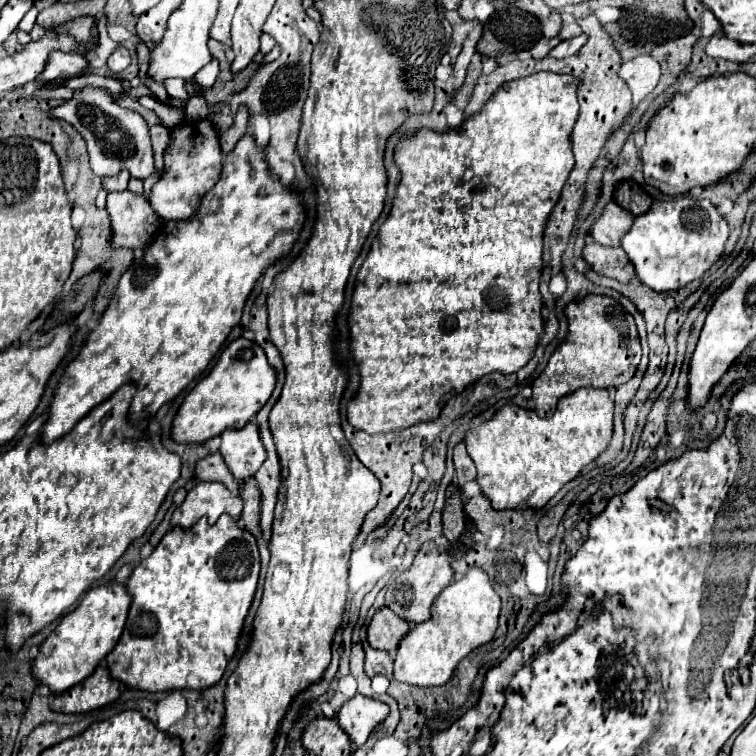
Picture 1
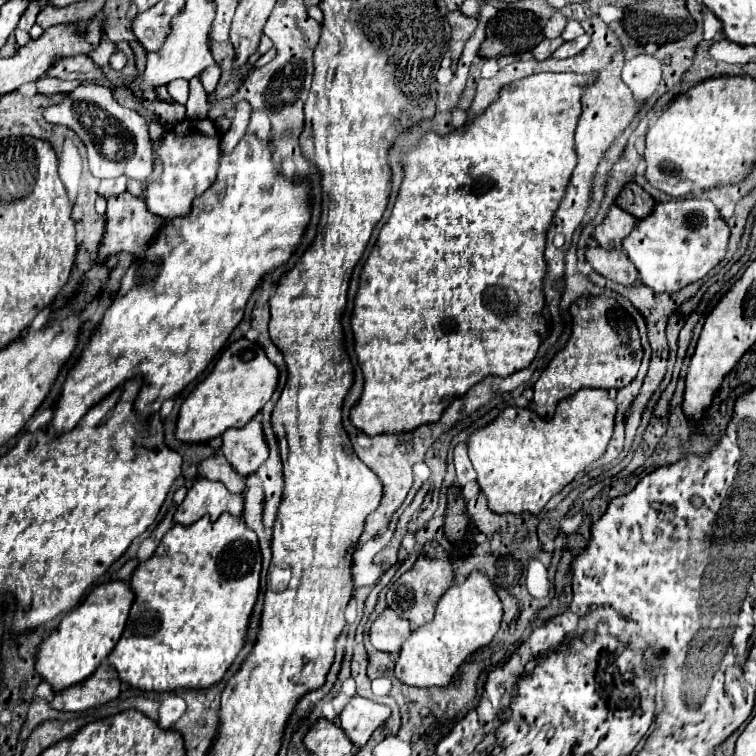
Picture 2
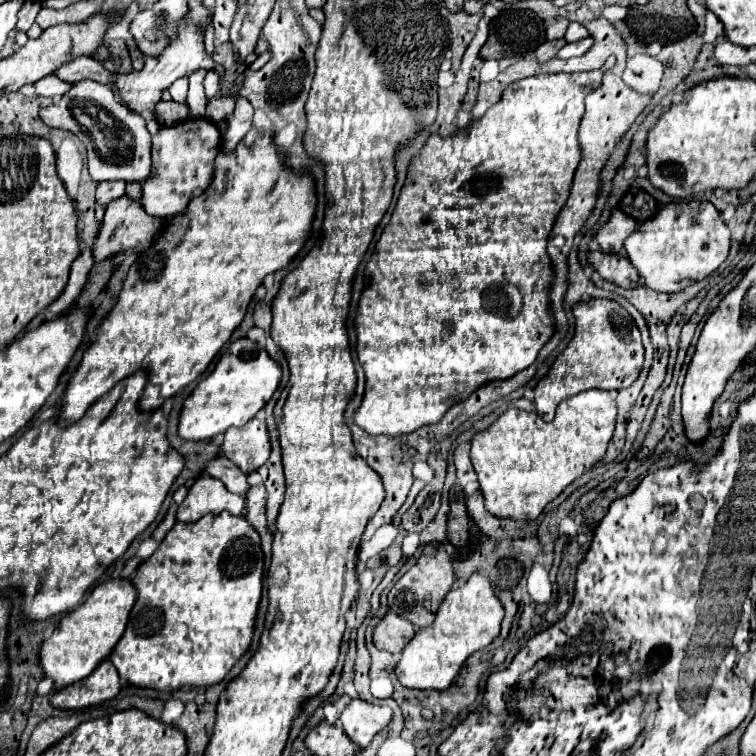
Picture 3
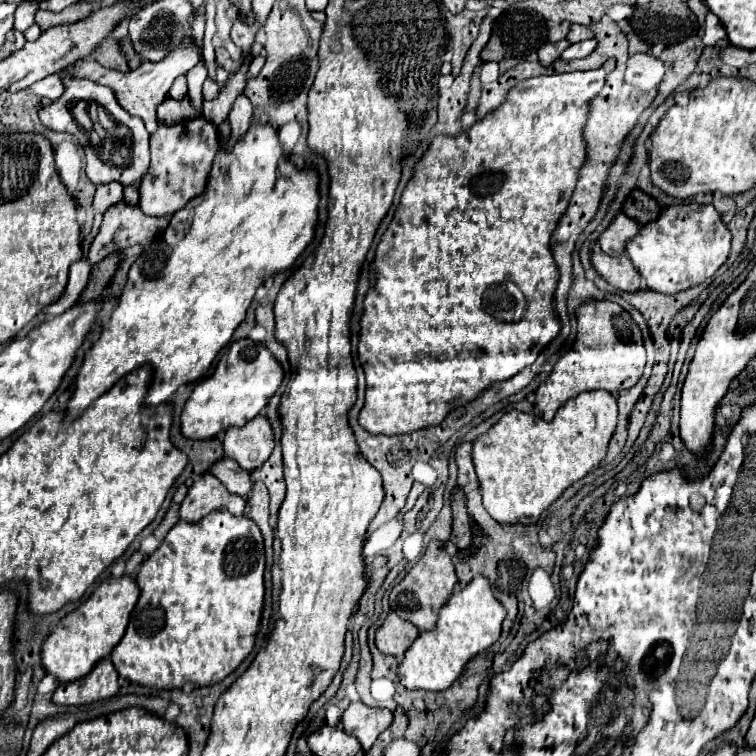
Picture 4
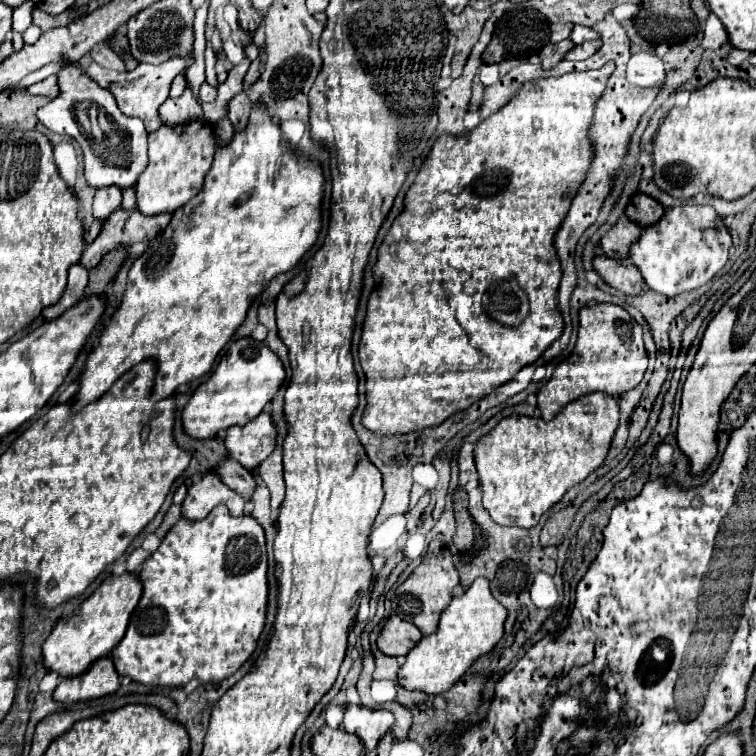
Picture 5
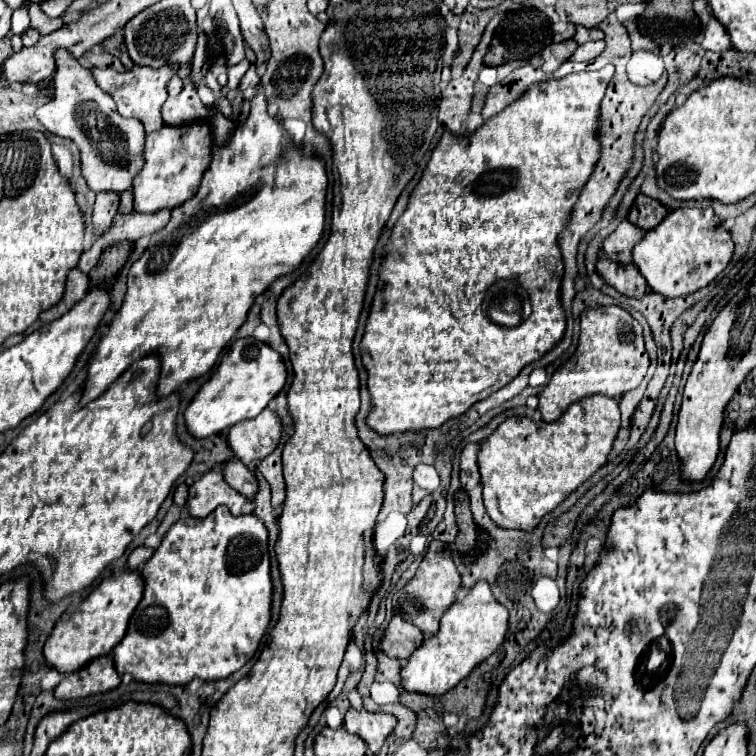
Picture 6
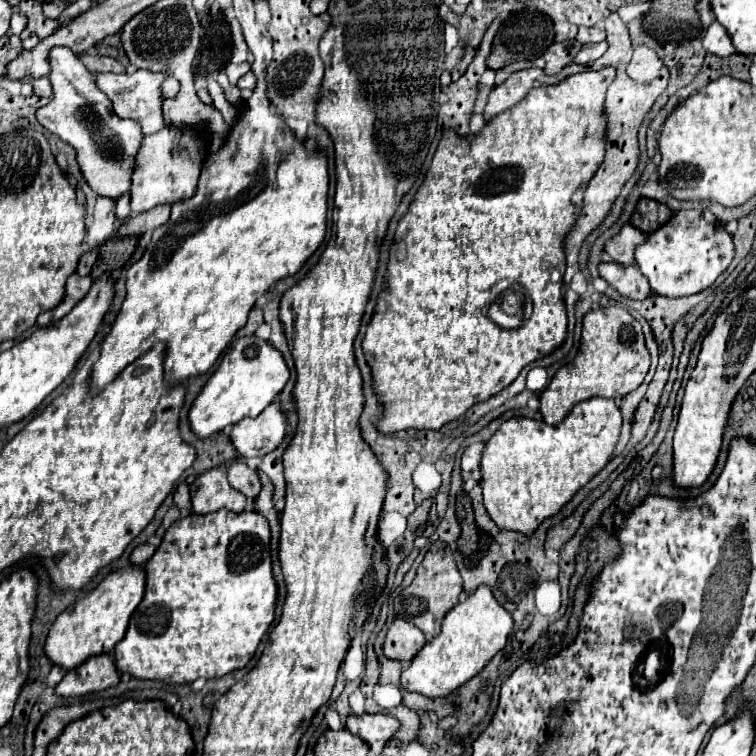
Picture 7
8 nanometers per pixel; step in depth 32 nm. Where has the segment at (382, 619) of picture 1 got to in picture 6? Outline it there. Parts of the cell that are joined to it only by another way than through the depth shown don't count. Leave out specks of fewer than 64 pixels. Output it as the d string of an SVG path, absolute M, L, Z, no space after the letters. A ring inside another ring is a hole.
M394 616L384 630L380 650L390 658L406 660L412 654L412 650L420 646L420 640L424 640L424 636L414 624L402 620L400 616Z

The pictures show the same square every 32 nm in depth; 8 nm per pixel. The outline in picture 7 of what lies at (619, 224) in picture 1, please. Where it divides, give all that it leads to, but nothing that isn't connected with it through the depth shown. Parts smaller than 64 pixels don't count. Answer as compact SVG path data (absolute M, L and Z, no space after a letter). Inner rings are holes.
M624 224L620 228L620 232L604 244L604 252L608 254L608 258L612 262L628 266L628 264L634 264L636 244L642 244L644 240L646 240L644 232L640 232L632 224Z

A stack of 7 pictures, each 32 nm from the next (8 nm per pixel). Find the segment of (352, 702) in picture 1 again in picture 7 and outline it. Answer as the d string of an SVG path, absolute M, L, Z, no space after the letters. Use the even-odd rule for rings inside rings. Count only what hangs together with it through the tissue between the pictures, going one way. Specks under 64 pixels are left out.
M350 714L346 718L346 730L368 742L370 752L380 754L386 742L396 734L400 722L390 714Z

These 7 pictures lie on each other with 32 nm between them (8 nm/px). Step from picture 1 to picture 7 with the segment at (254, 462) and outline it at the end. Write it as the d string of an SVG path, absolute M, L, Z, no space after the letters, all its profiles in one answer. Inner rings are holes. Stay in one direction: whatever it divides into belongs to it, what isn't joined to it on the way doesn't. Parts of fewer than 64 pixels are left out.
M270 404L260 416L242 420L230 432L230 440L242 460L266 456L280 446L286 434L286 418L276 404Z

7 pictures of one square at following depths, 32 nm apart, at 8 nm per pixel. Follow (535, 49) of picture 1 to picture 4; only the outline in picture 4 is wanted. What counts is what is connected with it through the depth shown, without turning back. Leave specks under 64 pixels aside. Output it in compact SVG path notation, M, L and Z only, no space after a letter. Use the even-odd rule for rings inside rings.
M568 40L548 42L548 44L540 46L538 48L538 60L540 60L540 64L552 64L552 60L556 60L564 48L568 48Z

